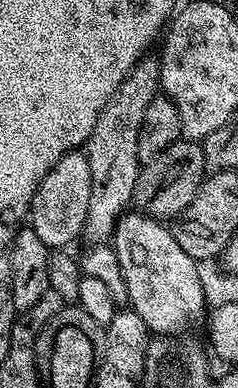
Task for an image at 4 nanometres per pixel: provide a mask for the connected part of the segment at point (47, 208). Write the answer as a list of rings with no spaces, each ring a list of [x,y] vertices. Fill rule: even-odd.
[[[80,151],[62,155],[60,161],[45,175],[30,203],[29,226],[36,237],[51,249],[67,248],[76,237],[83,234],[90,196],[90,165]]]

